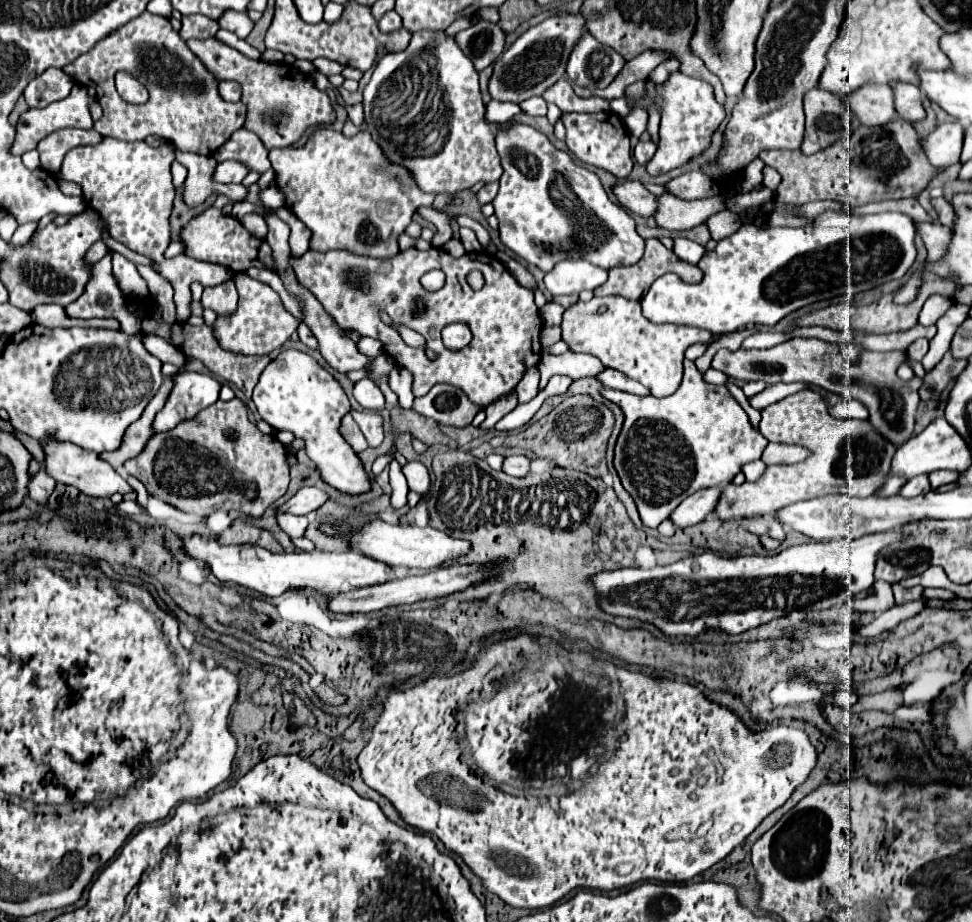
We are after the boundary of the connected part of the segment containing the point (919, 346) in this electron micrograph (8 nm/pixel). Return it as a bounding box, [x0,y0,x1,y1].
[908,338,928,360]

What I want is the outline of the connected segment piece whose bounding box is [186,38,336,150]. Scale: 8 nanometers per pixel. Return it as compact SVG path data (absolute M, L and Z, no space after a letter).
M216 38L188 40L186 44L200 58L206 70L212 72L212 76L218 80L236 80L242 86L242 102L248 108L244 128L254 132L268 150L292 146L310 126L328 126L336 120L330 96L316 88L312 76L302 74L294 66L284 62L252 60Z

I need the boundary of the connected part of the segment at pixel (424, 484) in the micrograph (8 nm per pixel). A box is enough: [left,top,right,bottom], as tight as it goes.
[402,462,430,500]

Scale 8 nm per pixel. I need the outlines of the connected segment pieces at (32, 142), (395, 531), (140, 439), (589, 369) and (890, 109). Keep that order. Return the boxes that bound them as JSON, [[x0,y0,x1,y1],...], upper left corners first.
[[10,84,92,156],[352,520,470,570],[100,378,172,470],[537,353,604,391],[842,84,898,126]]

